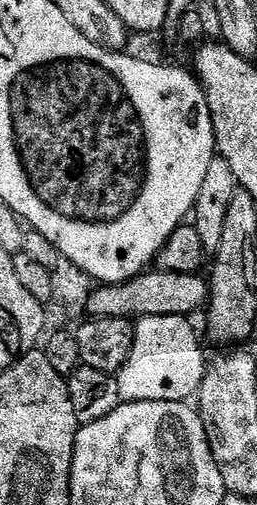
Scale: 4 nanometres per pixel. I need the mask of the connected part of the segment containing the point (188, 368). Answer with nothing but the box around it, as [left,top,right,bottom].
[117,316,208,402]

